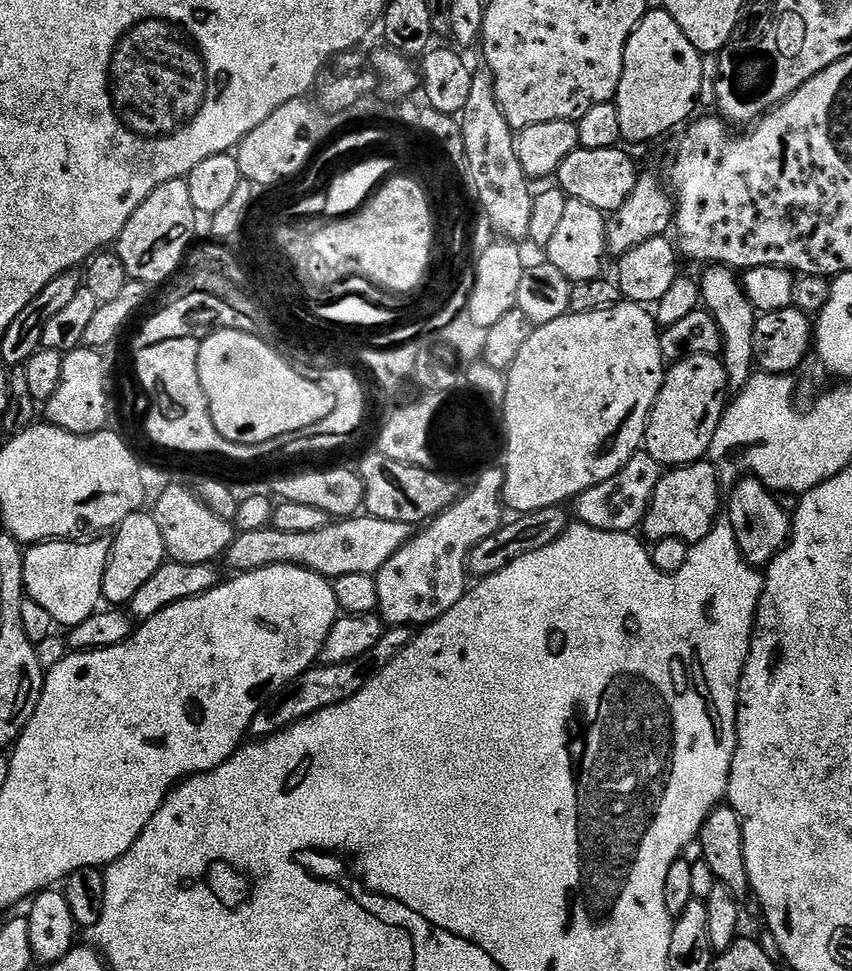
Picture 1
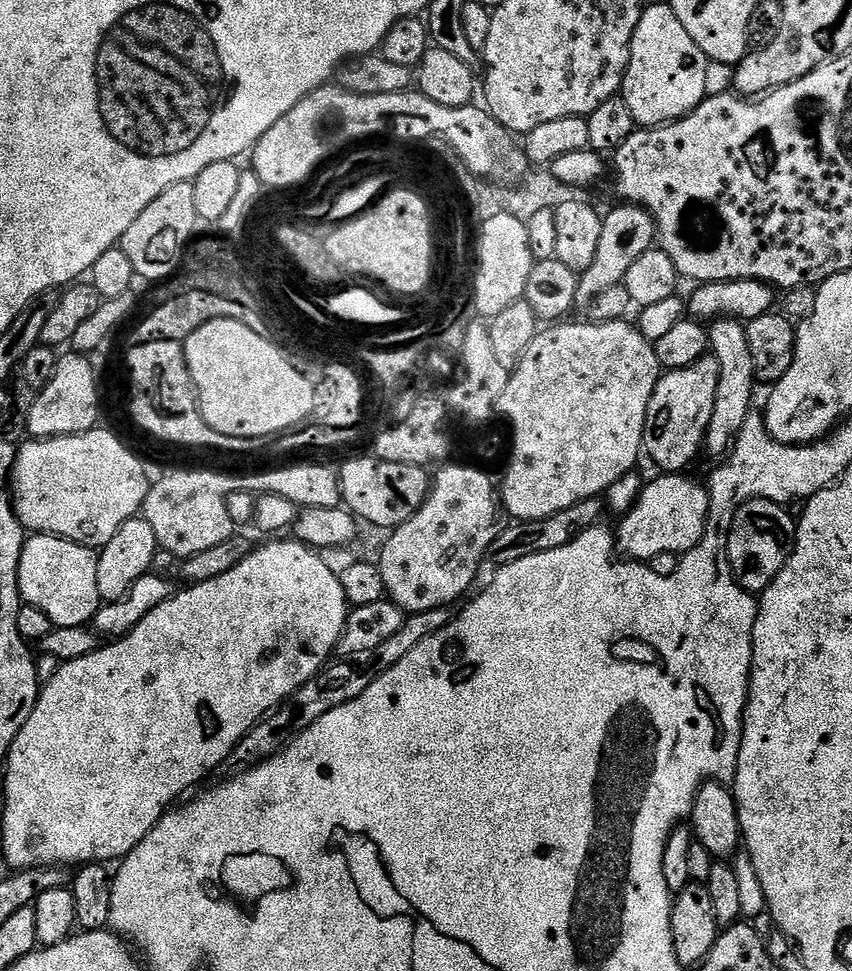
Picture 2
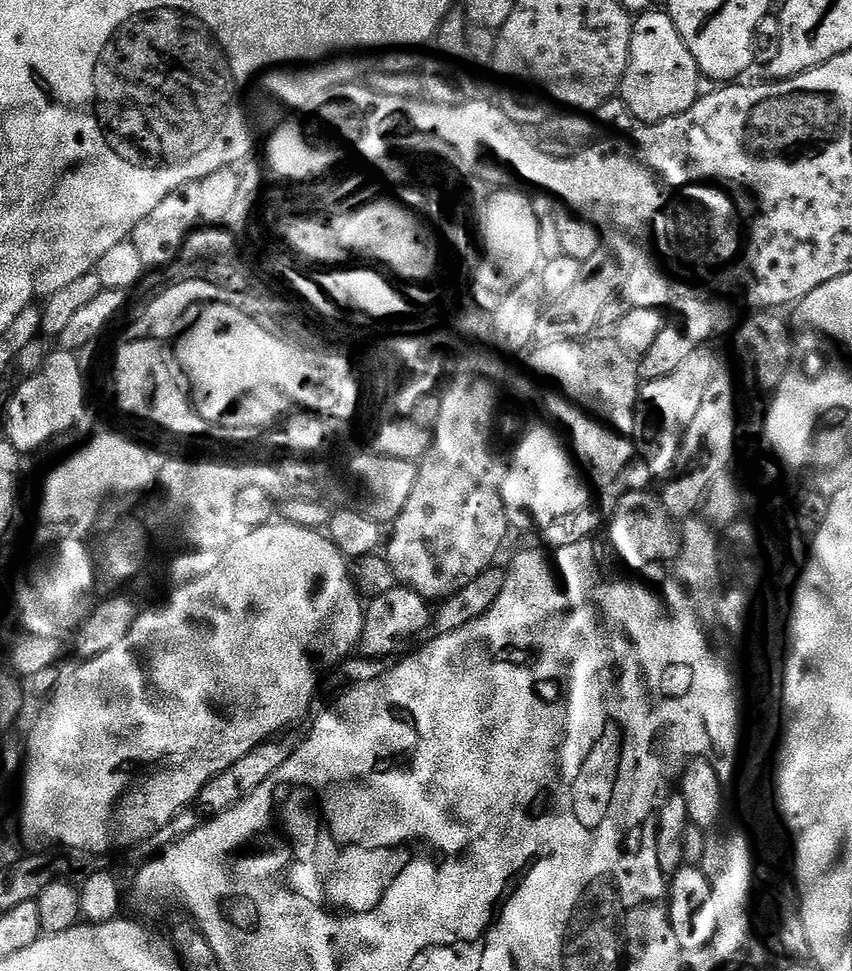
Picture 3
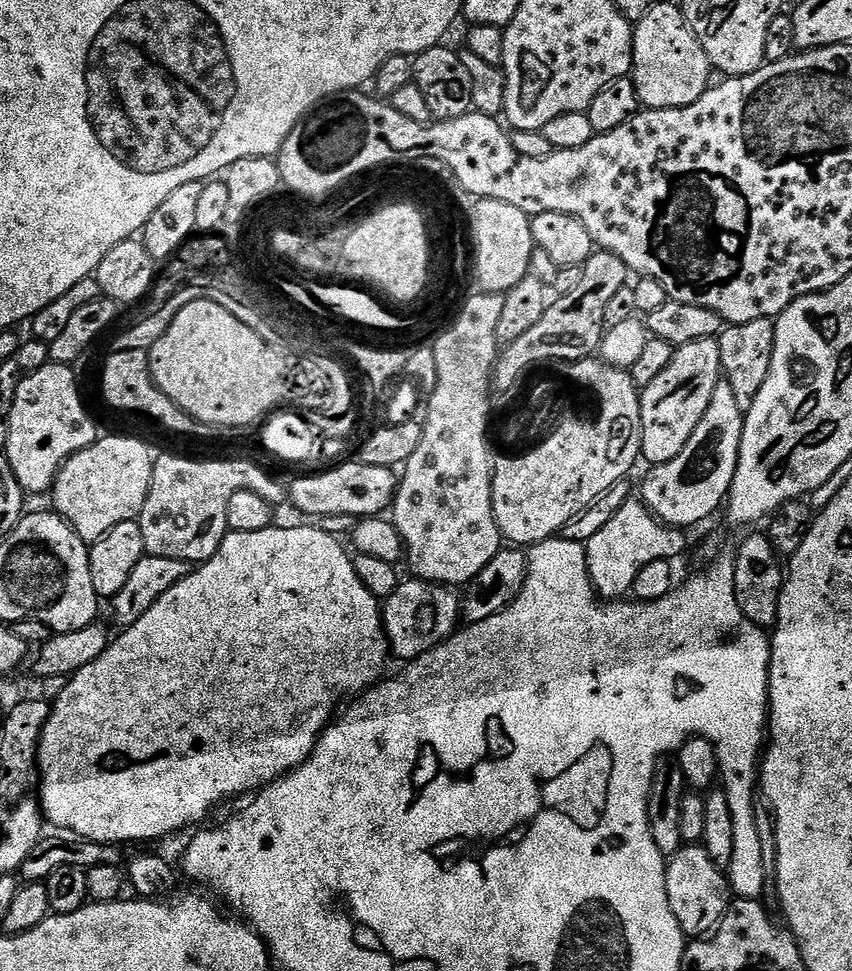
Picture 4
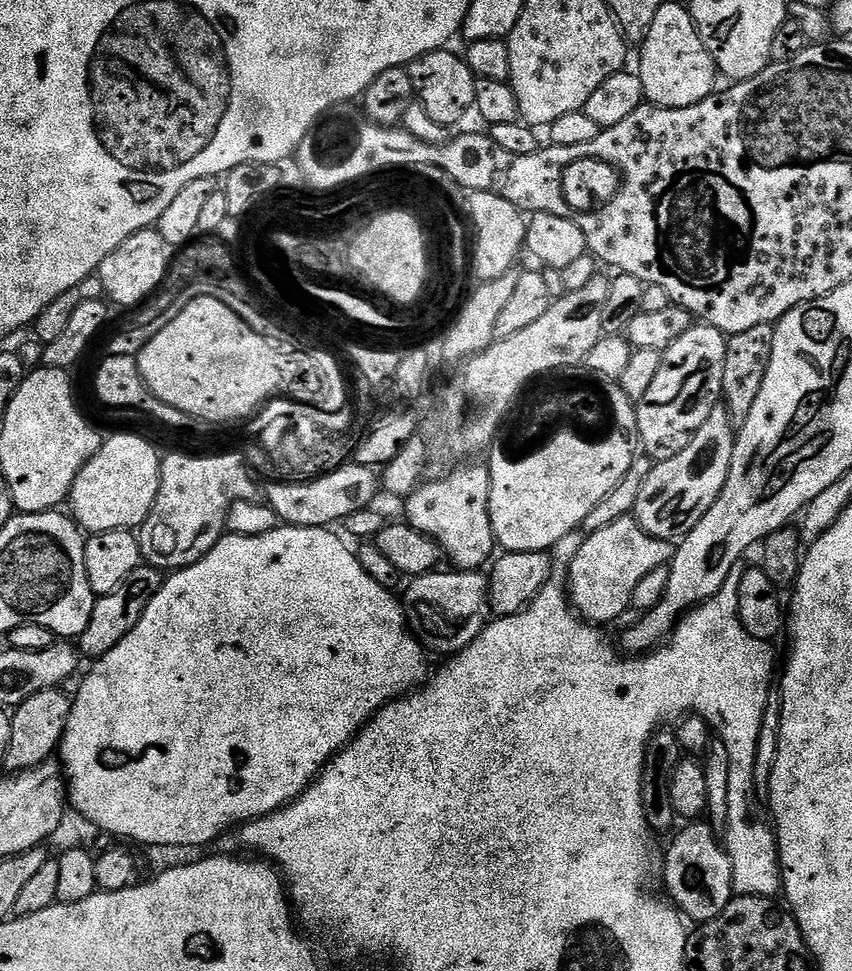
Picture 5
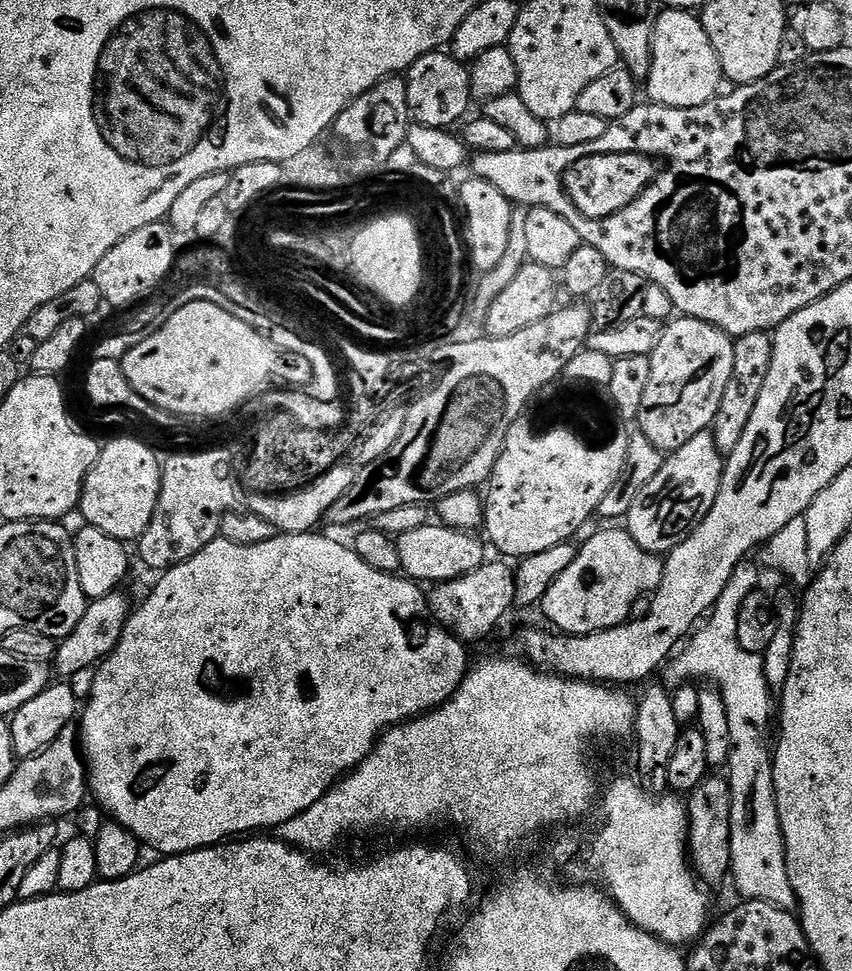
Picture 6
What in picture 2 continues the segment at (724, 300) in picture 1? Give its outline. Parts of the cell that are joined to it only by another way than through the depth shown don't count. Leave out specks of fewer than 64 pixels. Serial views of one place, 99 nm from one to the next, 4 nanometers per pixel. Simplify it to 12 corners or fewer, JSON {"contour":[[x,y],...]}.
{"contour":[[741,321],[708,328],[718,362],[714,414],[703,451],[732,451],[758,389]]}

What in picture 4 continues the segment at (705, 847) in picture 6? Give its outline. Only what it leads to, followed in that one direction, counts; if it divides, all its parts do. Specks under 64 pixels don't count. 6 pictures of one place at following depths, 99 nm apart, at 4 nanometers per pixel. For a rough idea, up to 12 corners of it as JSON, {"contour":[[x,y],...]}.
{"contour":[[700,844],[667,861],[666,894],[685,937],[707,937],[730,903]]}

